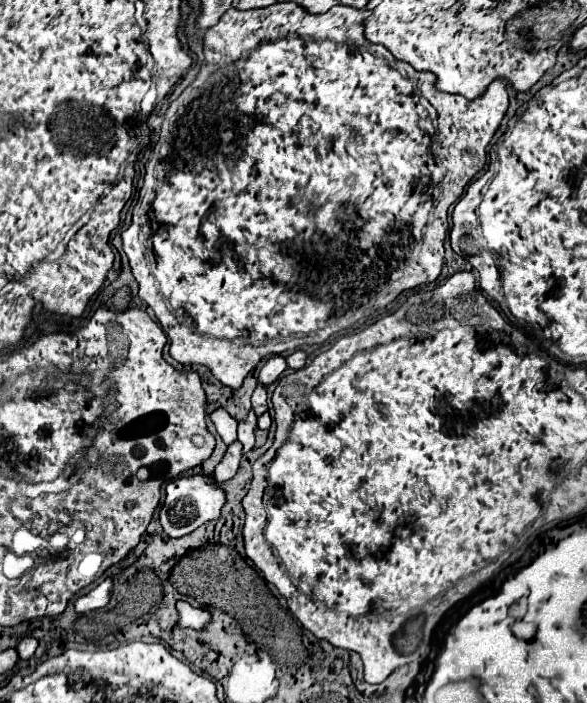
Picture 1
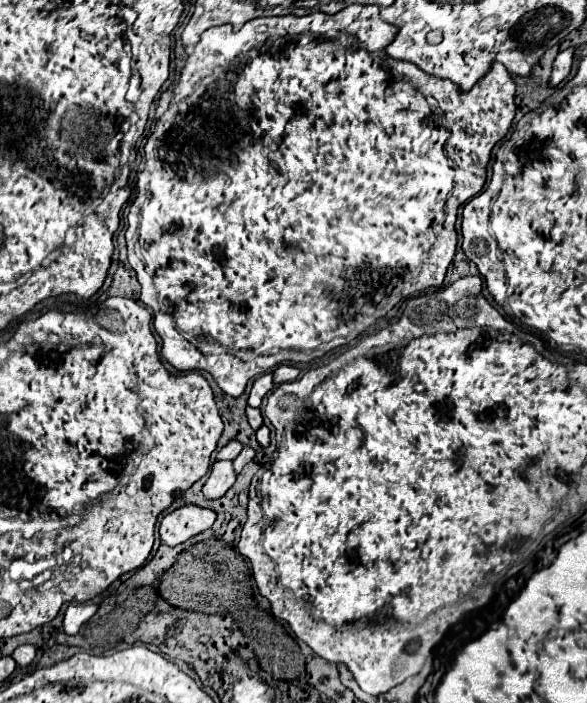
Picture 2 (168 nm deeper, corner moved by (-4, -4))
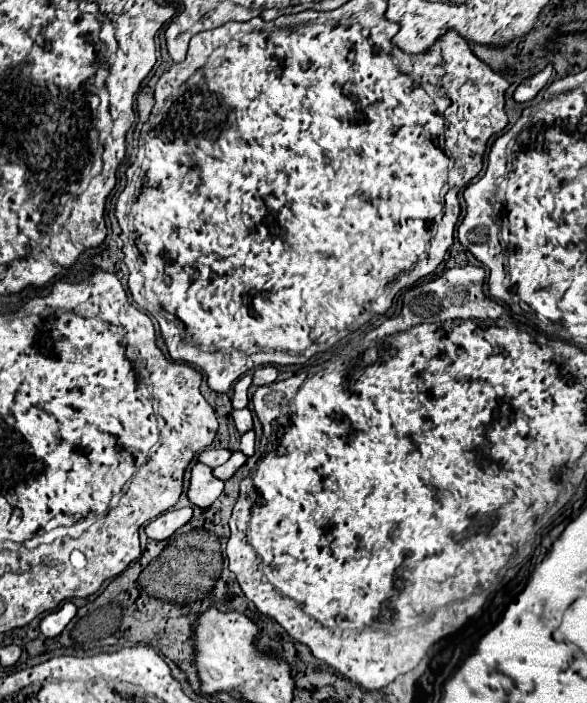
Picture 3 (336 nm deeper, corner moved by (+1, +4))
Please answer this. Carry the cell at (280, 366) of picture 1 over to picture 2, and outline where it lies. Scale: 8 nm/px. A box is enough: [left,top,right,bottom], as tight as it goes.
[249,372,273,408]

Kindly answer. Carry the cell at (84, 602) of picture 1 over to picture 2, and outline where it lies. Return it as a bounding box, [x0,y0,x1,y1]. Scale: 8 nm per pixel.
[63,604,99,634]

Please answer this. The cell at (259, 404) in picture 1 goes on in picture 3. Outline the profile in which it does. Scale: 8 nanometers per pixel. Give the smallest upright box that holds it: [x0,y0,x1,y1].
[232,408,252,434]

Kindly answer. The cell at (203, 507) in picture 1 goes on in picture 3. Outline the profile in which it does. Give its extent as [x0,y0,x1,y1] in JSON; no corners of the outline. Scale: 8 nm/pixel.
[144,508,192,540]

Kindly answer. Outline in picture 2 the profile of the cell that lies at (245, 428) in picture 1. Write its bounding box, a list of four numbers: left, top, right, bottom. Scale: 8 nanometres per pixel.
[233,446,255,472]

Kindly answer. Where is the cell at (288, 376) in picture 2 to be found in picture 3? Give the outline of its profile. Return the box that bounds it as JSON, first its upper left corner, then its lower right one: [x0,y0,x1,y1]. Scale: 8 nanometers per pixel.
[252,366,278,386]

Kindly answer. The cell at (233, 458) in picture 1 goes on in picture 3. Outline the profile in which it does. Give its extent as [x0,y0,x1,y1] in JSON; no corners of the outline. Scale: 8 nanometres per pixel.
[188,462,224,508]

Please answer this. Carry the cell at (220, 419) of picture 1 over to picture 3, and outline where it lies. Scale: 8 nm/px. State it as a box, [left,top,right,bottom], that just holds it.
[198,448,232,468]

